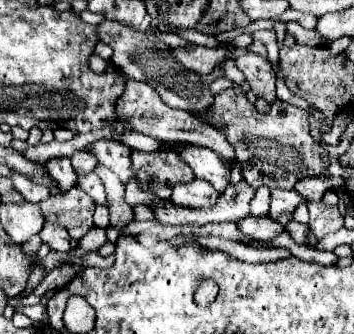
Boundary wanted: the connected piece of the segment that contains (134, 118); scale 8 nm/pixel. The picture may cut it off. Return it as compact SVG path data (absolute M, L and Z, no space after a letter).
M125 76L125 90L119 96L119 100L115 102L115 112L117 112L117 122L129 130L137 130L145 136L159 138L161 142L185 142L185 144L193 144L193 146L205 146L205 148L211 148L217 154L221 154L227 162L231 162L231 164L235 162L235 154L233 154L229 142L225 142L223 134L217 134L217 130L213 130L211 126L197 120L193 114L189 114L185 110L169 108L163 102L163 98L157 94L157 90L153 90L153 86L147 82L137 82L137 80Z

